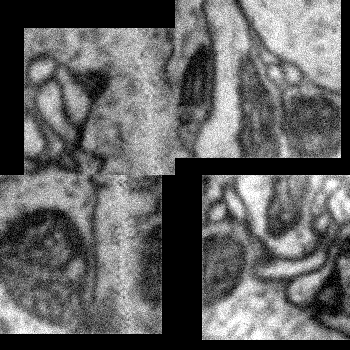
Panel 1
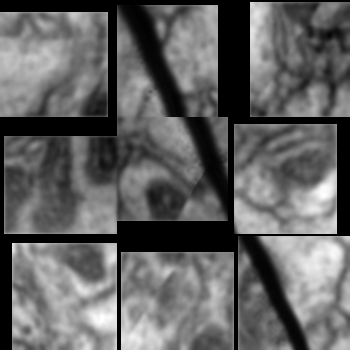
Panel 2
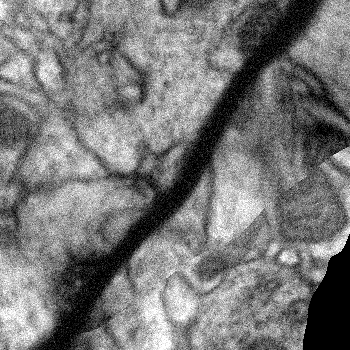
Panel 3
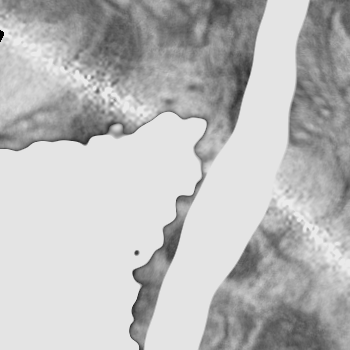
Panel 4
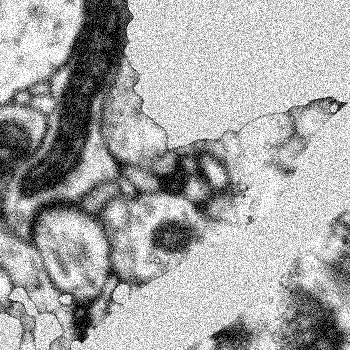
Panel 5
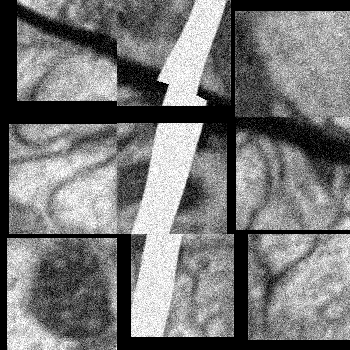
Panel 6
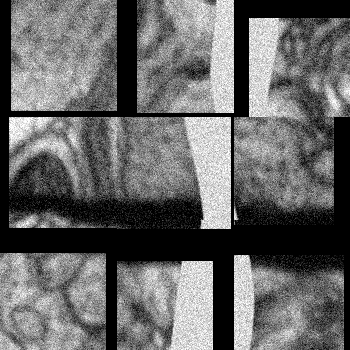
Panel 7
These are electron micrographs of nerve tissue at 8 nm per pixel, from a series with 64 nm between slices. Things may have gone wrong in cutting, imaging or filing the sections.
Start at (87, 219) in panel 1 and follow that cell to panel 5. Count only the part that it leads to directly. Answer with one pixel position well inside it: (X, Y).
(339, 345)

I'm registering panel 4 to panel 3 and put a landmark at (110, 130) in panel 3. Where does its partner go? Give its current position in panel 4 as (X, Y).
(322, 184)

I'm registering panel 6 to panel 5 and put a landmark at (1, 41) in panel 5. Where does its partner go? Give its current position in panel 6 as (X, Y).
(345, 60)

